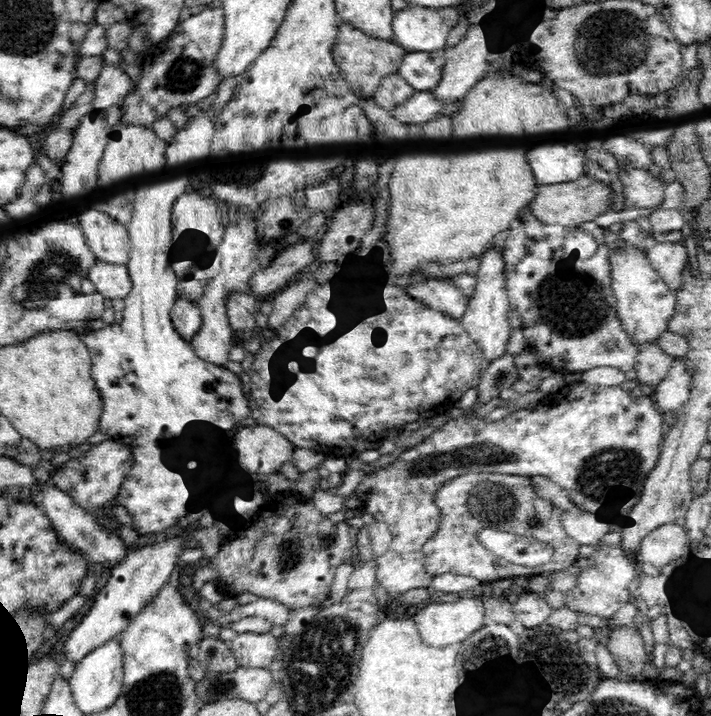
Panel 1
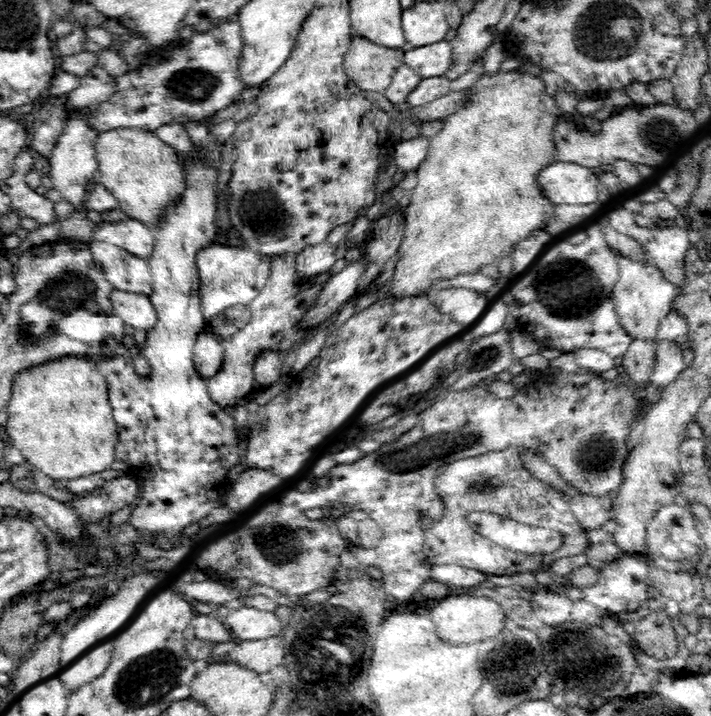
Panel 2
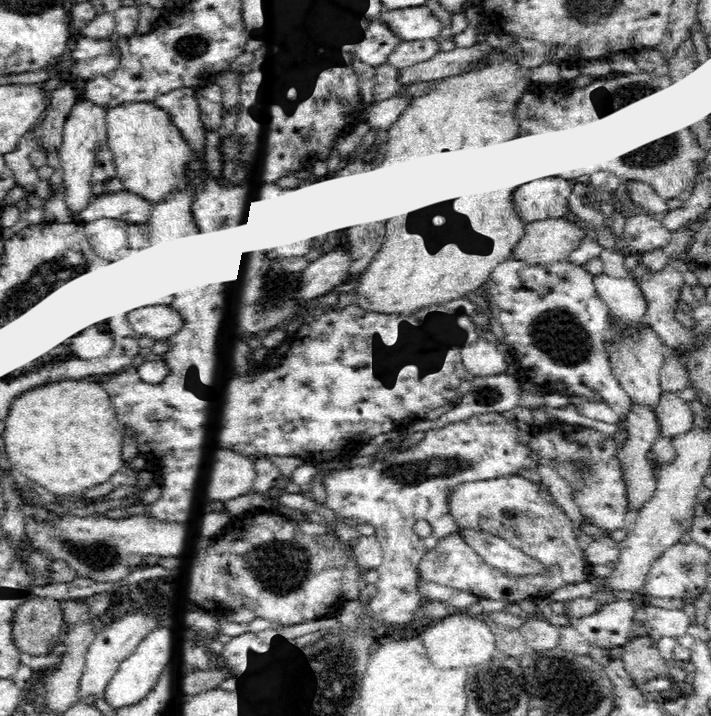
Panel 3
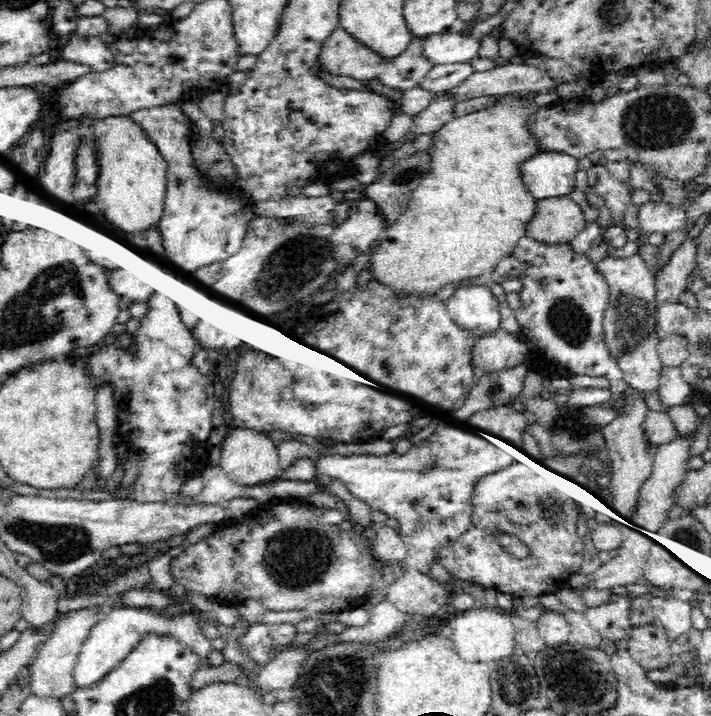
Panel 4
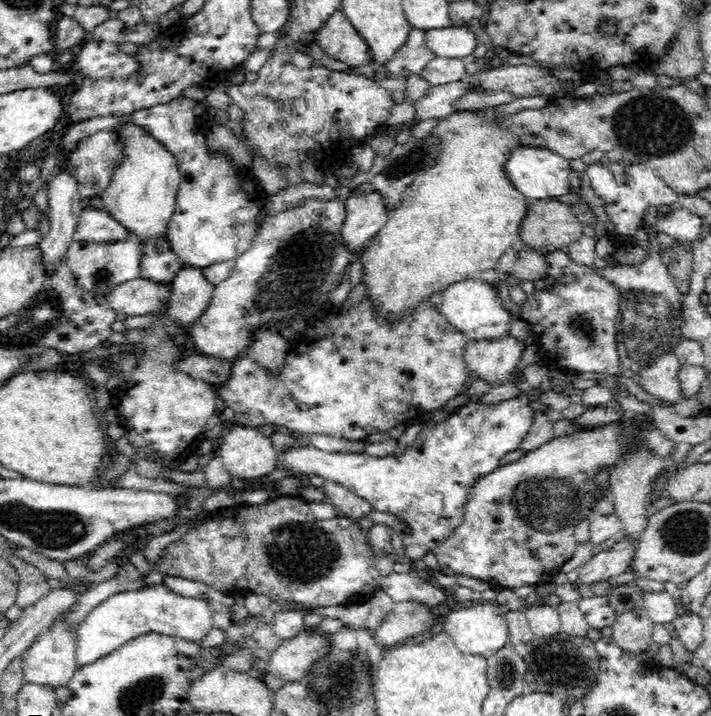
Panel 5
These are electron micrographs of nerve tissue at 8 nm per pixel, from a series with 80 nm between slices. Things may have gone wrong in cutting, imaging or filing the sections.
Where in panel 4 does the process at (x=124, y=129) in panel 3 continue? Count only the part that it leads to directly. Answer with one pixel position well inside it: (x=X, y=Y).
(x=133, y=177)

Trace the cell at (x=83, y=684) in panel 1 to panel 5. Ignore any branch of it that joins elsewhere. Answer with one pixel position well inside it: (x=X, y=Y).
(x=152, y=609)

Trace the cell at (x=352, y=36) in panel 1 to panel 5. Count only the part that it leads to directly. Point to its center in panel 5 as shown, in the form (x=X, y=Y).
(x=338, y=38)

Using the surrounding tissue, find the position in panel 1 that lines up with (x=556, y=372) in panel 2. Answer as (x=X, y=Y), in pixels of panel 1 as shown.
(x=570, y=392)

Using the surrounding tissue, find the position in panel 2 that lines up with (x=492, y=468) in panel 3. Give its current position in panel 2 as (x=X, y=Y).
(x=482, y=440)

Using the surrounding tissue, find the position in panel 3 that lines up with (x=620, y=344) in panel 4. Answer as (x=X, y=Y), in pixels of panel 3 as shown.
(x=620, y=364)

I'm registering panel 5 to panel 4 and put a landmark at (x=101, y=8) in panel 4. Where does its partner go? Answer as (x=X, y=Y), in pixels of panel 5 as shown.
(x=111, y=13)

